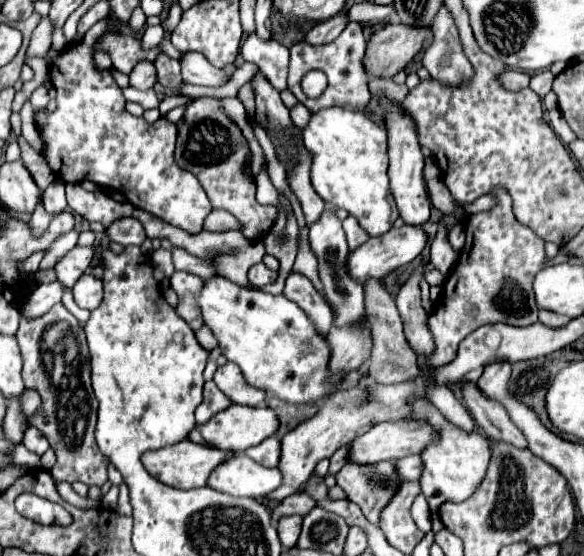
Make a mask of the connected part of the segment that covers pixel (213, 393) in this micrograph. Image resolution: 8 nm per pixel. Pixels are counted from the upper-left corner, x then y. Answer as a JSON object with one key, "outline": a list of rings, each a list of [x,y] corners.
{"outline":[[[206,381],[204,383],[204,401],[200,403],[200,407],[196,409],[196,423],[202,425],[206,423],[210,417],[214,417],[218,411],[224,411],[226,407],[230,407],[232,401],[230,397],[226,397],[216,385],[214,381]]]}

